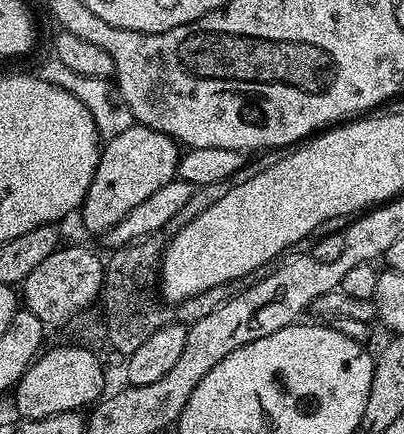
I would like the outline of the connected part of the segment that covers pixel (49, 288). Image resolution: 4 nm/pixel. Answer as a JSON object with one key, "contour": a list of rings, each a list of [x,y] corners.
{"contour":[[[60,246],[52,254],[48,254],[48,258],[44,258],[44,262],[40,262],[40,266],[36,266],[36,270],[32,270],[32,274],[28,274],[28,278],[24,278],[20,285],[20,300],[29,312],[36,314],[36,318],[40,318],[40,322],[44,326],[50,324],[69,325],[74,316],[81,315],[91,307],[93,300],[99,299],[102,285],[104,283],[104,260],[100,255],[89,252],[86,248],[66,248]]]}

